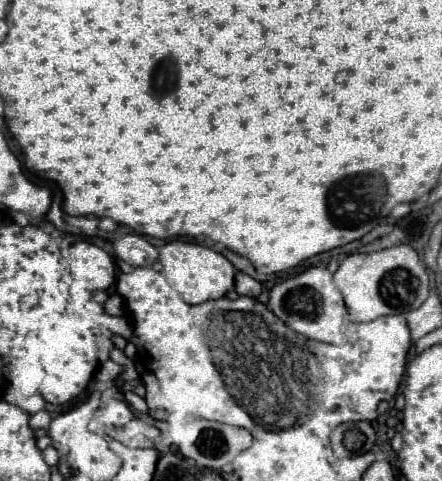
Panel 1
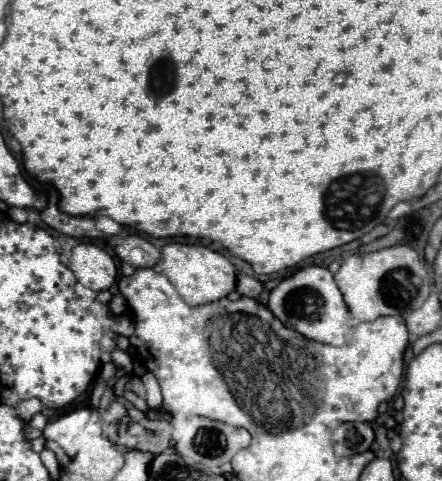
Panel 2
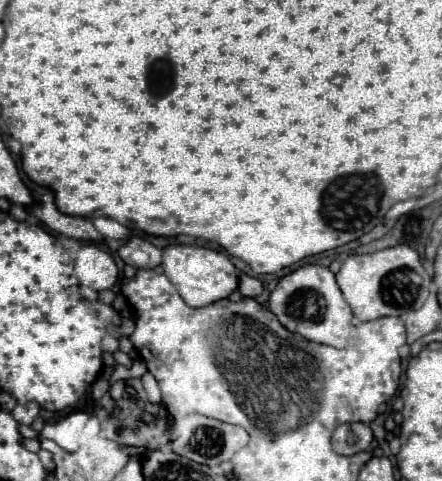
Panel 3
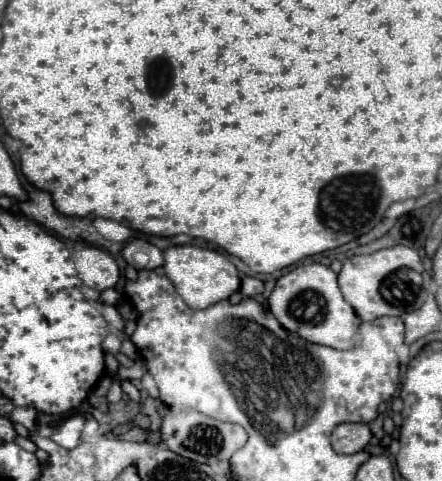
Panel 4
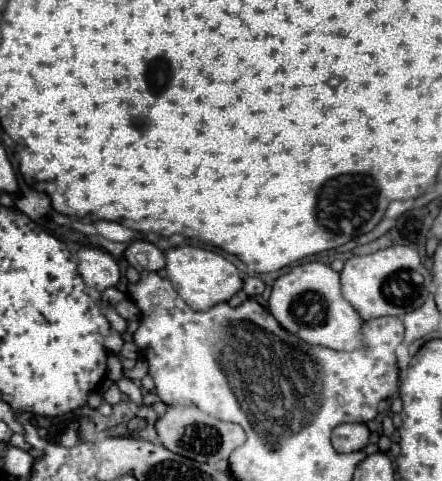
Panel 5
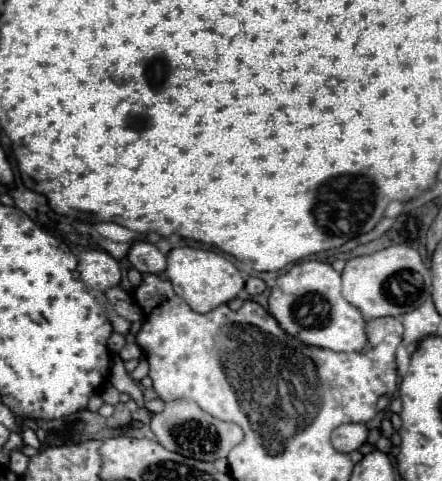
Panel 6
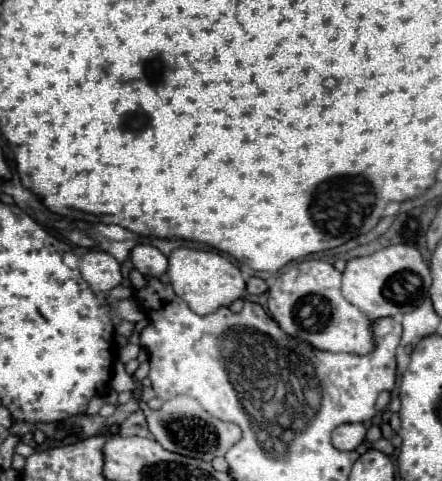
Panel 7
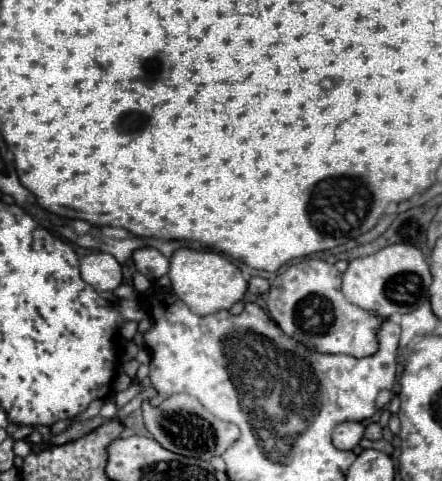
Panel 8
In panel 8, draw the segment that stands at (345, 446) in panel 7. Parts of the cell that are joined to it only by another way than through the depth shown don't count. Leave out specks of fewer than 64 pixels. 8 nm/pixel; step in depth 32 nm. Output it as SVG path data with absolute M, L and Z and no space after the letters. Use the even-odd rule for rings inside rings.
M342 422L332 432L332 442L340 450L352 450L364 434L364 424L360 422Z

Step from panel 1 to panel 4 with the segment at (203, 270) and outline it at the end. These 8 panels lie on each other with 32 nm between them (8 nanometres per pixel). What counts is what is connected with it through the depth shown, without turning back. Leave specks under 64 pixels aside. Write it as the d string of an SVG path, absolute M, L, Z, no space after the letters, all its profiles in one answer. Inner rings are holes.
M170 246L164 250L164 270L172 280L176 292L184 302L194 310L204 310L216 302L228 300L234 292L240 290L240 274L236 266L216 250L198 248L198 246Z

